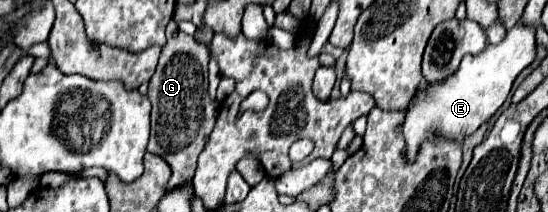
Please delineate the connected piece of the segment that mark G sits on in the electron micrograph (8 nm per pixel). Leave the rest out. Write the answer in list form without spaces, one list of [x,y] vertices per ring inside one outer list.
[[[170,21],[166,27],[166,39],[168,41],[162,47],[148,87],[148,99],[152,103],[152,131],[148,151],[162,157],[170,165],[172,177],[166,185],[166,191],[172,191],[192,181],[198,155],[206,145],[206,137],[214,129],[218,103],[208,95],[208,47],[182,33],[174,21]]]

